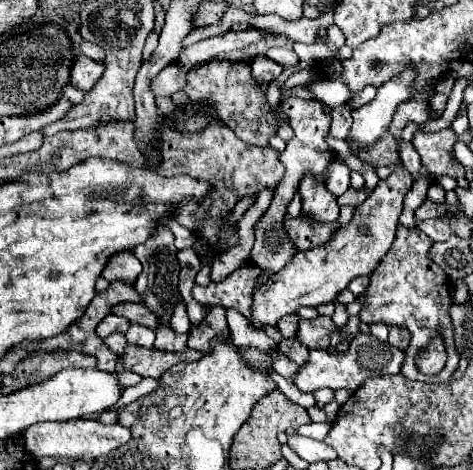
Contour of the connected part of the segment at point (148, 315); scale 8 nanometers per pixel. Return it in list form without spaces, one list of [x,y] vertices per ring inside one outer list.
[[[118,303],[112,309],[112,313],[126,317],[130,323],[140,323],[140,325],[150,327],[150,329],[158,327],[158,323],[154,323],[154,313],[142,303]]]

